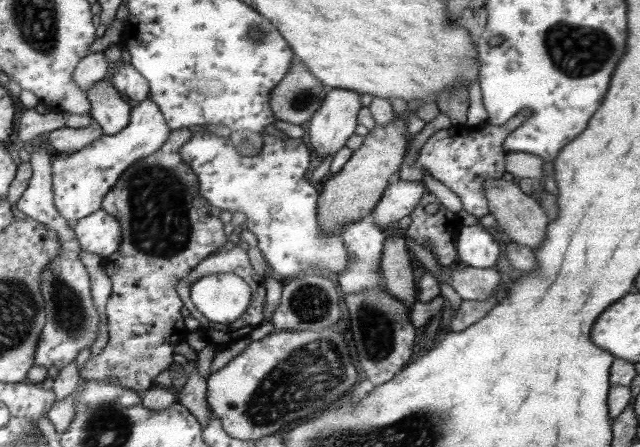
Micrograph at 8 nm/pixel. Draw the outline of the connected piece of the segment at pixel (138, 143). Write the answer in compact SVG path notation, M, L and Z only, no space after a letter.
M148 98L132 109L132 120L125 131L114 136L104 134L99 141L94 141L82 151L70 155L58 154L53 163L53 202L60 214L67 221L75 223L101 211L105 197L121 180L121 176L134 164L165 147L171 135L165 115L156 101Z

